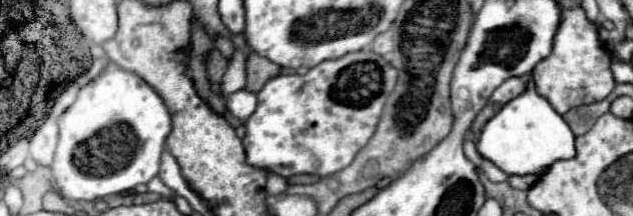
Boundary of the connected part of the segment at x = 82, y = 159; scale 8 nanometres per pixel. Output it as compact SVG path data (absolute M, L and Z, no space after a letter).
M110 70L90 80L78 92L76 102L62 114L60 140L52 162L52 186L66 200L98 200L104 196L132 190L138 184L148 184L160 170L160 156L172 122L166 104L158 92L136 74L126 70Z

